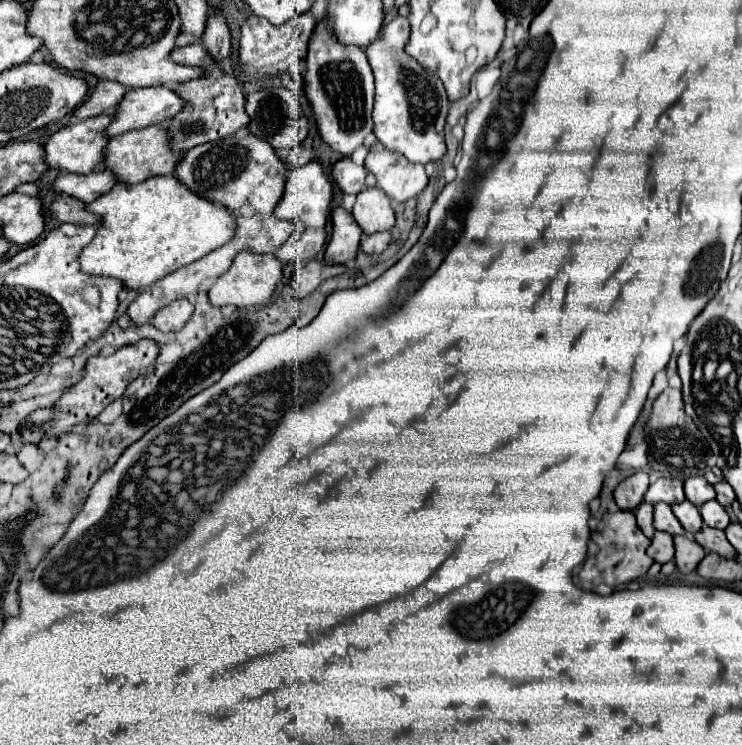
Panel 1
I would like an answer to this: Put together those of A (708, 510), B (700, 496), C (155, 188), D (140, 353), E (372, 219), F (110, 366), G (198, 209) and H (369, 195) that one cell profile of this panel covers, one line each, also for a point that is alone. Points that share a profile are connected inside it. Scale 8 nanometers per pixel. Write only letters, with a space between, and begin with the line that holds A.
A
B
C G
D F
E H

